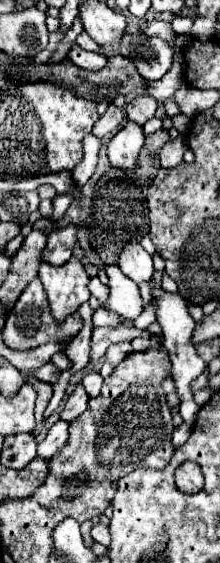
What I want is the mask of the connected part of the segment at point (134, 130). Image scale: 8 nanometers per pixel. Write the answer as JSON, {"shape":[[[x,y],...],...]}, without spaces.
{"shape":[[[126,123],[124,129],[118,131],[118,135],[112,137],[108,143],[108,159],[114,169],[134,169],[138,161],[138,153],[144,145],[144,133],[140,125]]]}

